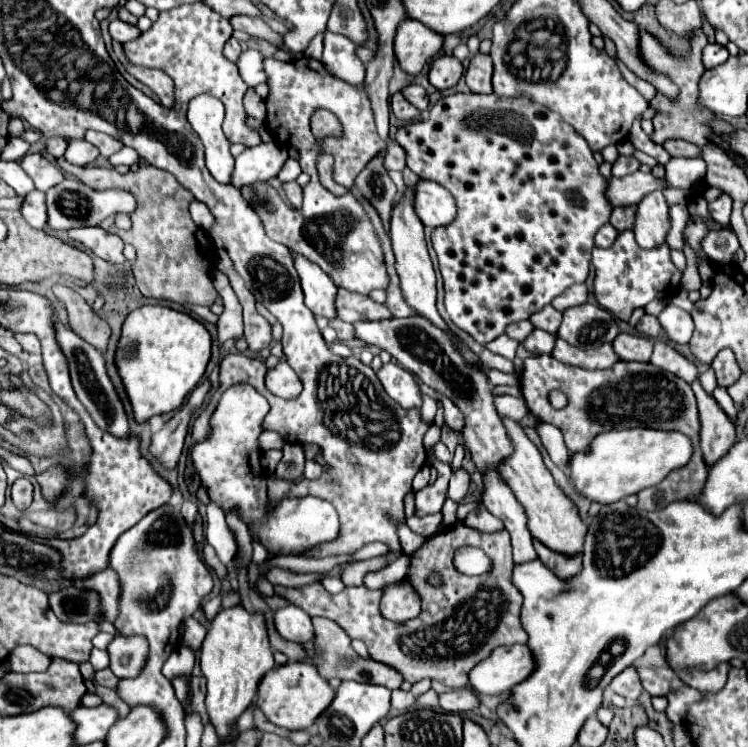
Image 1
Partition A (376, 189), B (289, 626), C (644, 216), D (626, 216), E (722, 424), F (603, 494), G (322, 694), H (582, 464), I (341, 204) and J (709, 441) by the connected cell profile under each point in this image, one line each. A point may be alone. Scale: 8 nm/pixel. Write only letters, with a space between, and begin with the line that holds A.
A
B
C
D
E J
F H
G
I

